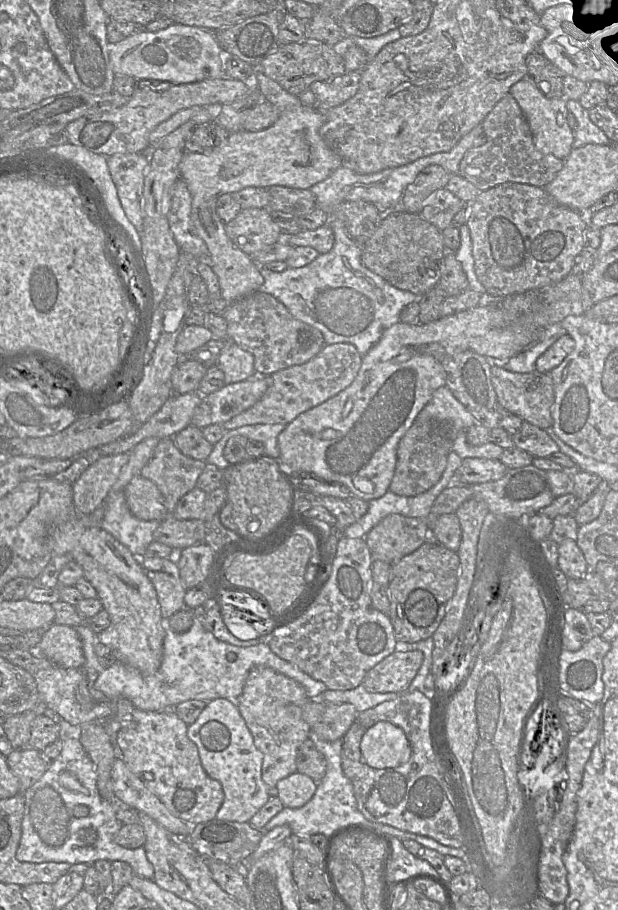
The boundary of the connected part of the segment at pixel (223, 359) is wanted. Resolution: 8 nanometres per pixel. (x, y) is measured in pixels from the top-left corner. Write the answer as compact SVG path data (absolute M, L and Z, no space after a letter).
M229 339L226 340L216 365L224 372L226 385L241 382L256 375L253 355Z

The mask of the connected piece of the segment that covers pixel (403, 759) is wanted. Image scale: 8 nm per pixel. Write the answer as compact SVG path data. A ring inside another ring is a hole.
M379 721L363 735L360 752L363 762L368 766L386 769L406 763L411 756L411 747L400 727Z

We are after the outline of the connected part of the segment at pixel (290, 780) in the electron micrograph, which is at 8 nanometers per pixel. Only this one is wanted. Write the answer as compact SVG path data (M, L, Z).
M296 771L279 780L271 794L276 794L284 807L300 808L311 800L316 788L315 781Z

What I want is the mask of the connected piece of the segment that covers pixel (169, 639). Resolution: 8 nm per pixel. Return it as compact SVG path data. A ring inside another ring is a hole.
M194 617L191 628L184 633L177 633L166 626L166 634L163 643L163 656L159 669L151 675L144 674L135 667L121 661L106 667L98 675L93 688L105 694L113 703L120 697L128 698L135 707L144 711L174 710L175 707L188 700L201 700L209 702L217 698L228 699L237 705L242 694L243 687L250 670L256 666L267 666L301 684L309 699L318 698L328 688L318 680L315 680L303 672L295 664L277 656L266 643L259 643L253 646L240 647L218 640L210 631L206 630L200 621ZM228 653L235 653L236 659L231 662L227 659Z

